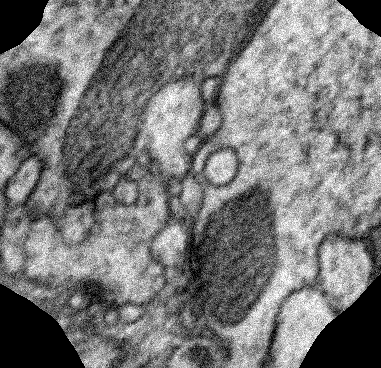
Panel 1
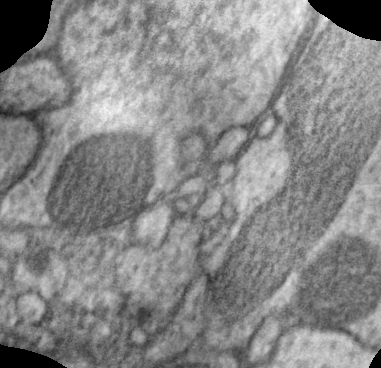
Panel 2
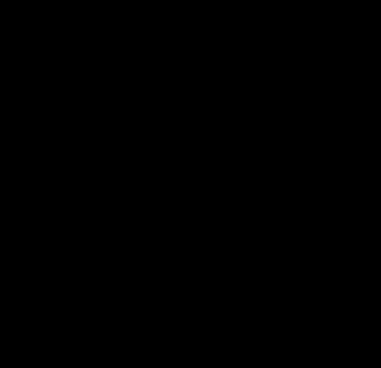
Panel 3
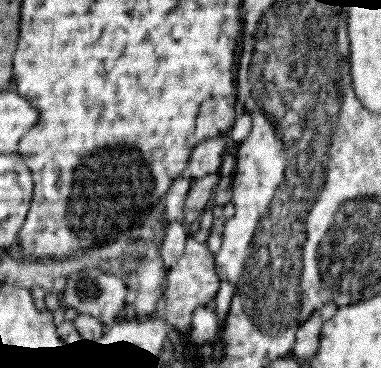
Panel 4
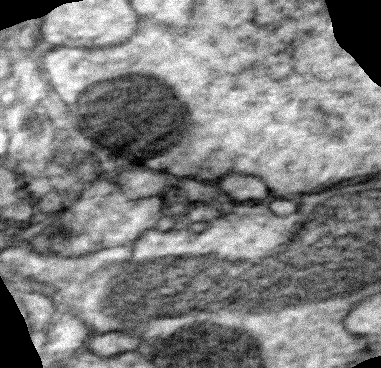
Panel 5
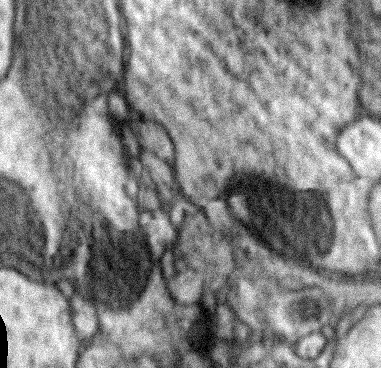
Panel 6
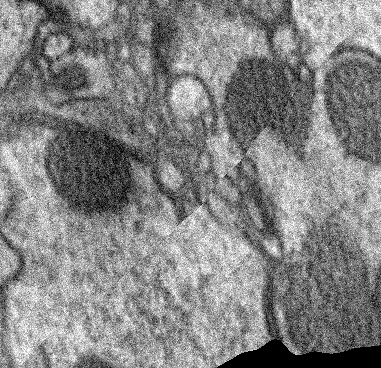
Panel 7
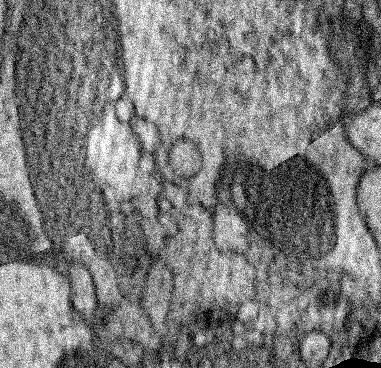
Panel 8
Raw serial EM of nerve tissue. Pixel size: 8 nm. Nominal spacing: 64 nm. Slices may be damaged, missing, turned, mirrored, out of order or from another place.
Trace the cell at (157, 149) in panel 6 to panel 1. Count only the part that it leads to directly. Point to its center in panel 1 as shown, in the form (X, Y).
(212, 120)

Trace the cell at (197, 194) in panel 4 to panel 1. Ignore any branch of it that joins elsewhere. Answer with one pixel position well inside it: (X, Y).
(191, 196)

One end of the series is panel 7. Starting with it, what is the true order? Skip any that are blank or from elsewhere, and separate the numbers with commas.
7, 6, 4, 5, 2, 8, 1

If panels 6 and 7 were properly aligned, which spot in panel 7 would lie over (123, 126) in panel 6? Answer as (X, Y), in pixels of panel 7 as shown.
(262, 226)

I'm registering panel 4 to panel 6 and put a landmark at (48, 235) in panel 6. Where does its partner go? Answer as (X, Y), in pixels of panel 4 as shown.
(313, 253)

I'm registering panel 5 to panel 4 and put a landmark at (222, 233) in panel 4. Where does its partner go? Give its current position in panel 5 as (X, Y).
(177, 228)

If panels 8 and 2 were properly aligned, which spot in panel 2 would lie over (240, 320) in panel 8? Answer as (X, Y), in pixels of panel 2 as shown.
(109, 308)

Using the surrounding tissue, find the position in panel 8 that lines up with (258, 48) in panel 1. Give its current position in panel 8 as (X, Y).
(132, 46)

